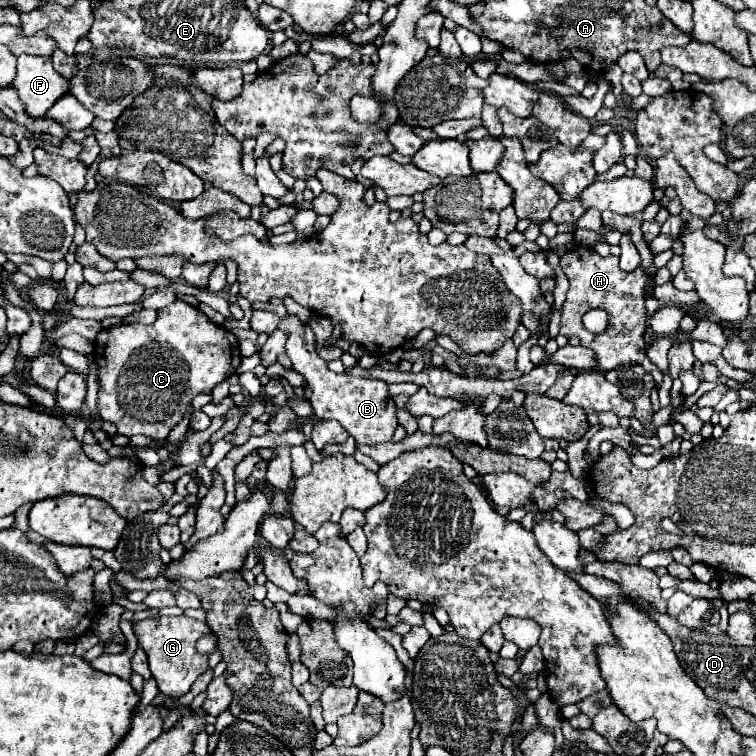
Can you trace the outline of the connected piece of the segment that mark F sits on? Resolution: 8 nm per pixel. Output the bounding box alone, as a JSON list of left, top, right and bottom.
[15,55,69,119]

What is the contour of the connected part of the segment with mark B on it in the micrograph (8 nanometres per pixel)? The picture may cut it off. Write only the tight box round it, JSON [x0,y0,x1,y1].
[281,315,399,445]

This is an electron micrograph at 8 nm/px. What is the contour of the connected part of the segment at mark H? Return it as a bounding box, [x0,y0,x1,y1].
[559,245,663,387]

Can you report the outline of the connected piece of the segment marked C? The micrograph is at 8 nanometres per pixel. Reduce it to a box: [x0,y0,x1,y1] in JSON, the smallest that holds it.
[93,299,241,441]

